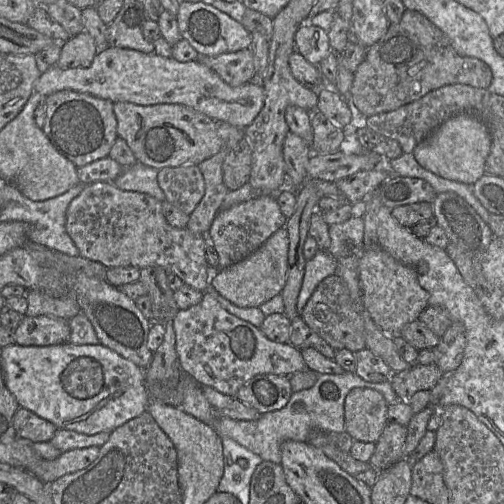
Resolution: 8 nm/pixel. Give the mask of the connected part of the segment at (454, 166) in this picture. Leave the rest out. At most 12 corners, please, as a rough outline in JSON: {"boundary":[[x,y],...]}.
{"boundary":[[453,115],[414,149],[425,169],[473,185],[491,149],[487,125]]}

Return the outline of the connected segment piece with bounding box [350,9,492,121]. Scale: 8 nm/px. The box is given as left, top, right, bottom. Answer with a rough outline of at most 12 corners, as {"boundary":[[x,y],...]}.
{"boundary":[[420,12],[367,48],[350,104],[366,117],[449,84],[488,88]]}

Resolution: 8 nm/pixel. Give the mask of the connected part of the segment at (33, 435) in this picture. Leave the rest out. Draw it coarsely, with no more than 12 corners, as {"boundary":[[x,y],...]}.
{"boundary":[[22,407],[14,414],[18,438],[49,442],[51,422]]}

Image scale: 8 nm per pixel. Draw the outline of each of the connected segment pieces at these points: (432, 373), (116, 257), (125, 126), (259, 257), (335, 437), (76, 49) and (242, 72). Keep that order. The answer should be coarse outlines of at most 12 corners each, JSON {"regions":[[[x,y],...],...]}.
{"regions":[[[415,362],[390,381],[402,401],[431,390],[443,375],[436,364]],[[92,182],[66,231],[106,267],[158,266],[204,292],[204,236],[148,194]],[[114,102],[137,162],[196,164],[217,154],[216,121],[181,104]],[[288,230],[242,261],[212,272],[211,286],[236,306],[281,293]],[[314,429],[305,442],[354,476],[371,464],[352,457],[346,431]],[[80,32],[61,44],[55,64],[88,67],[97,54],[94,39]],[[249,48],[197,60],[234,87],[255,72]]]}

